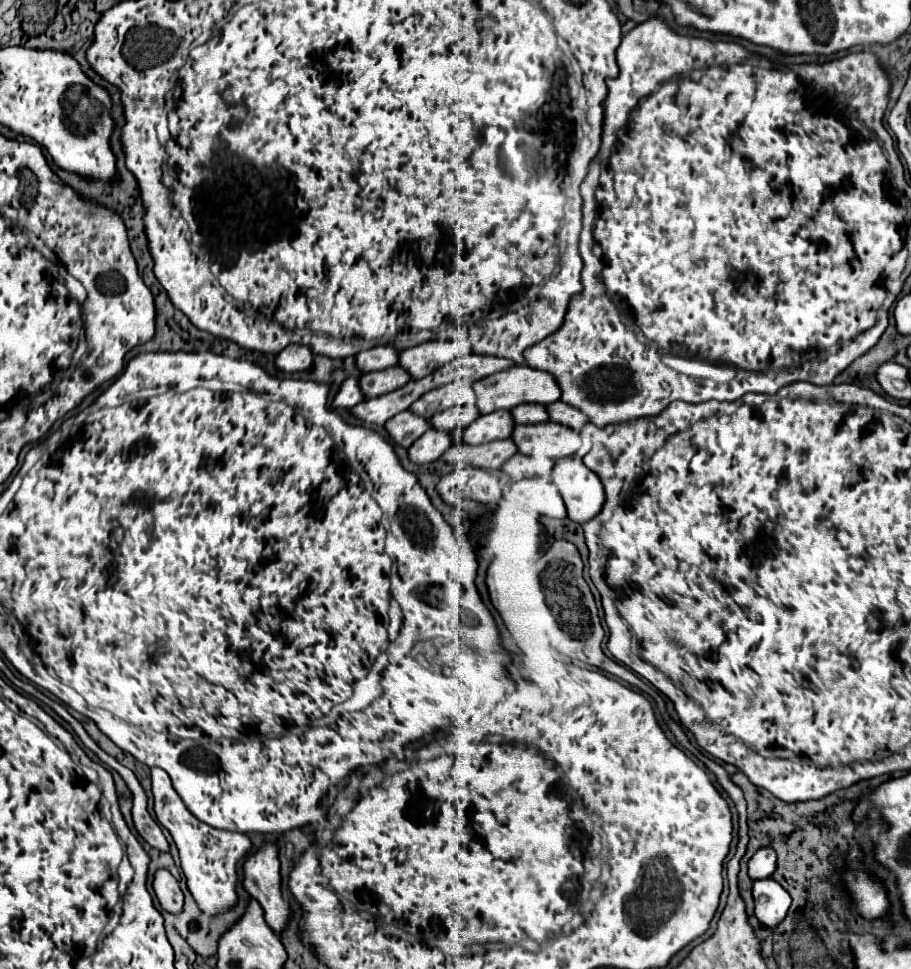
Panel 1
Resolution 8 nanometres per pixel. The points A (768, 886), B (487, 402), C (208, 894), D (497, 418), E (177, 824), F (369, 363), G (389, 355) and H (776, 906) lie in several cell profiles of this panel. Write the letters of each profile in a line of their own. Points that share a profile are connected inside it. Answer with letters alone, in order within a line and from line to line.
A H
B
C E
D
F G

